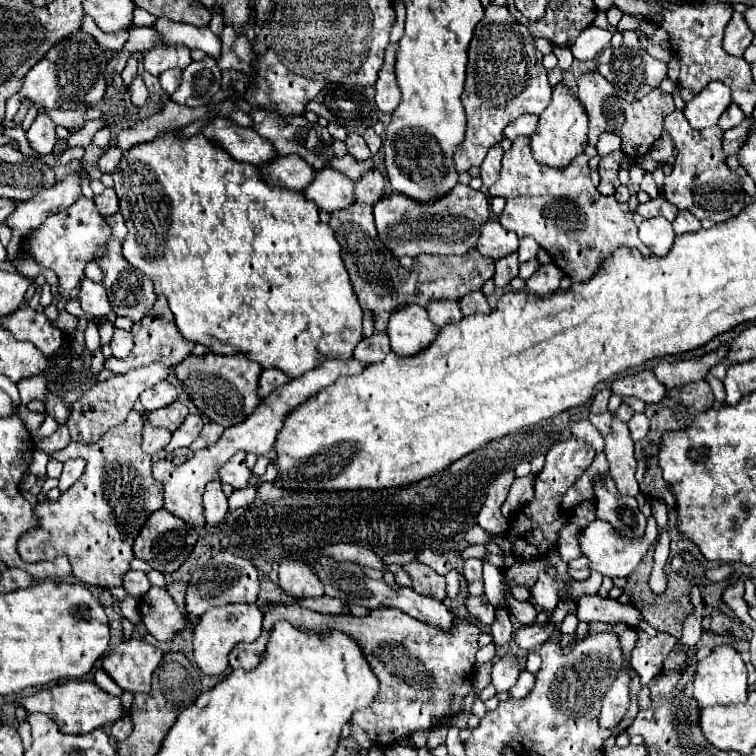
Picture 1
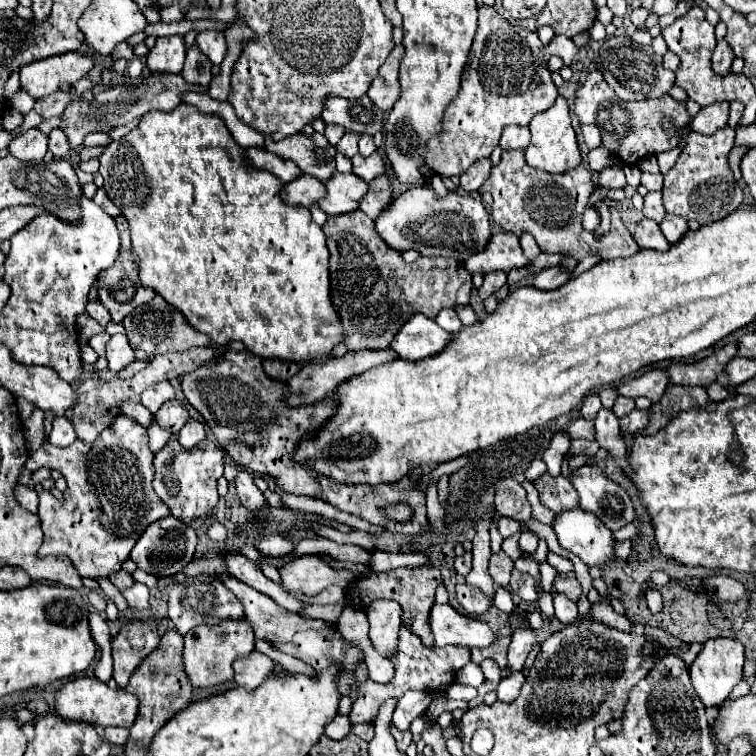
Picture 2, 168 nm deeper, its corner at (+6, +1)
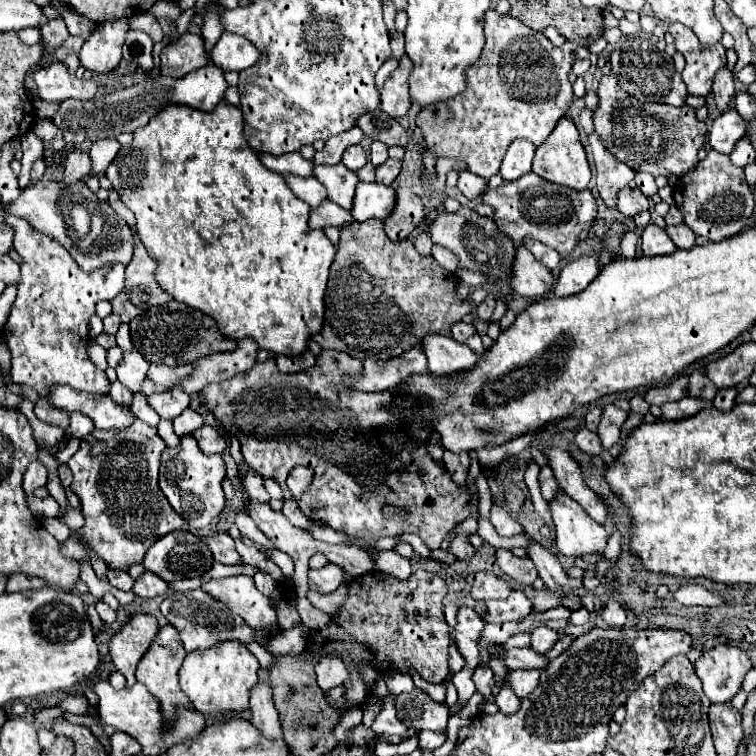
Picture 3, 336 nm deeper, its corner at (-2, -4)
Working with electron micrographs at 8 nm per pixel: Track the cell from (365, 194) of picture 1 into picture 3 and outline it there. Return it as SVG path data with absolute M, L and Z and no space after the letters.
M397 188L397 206L391 210L389 218L383 220L385 232L391 240L409 238L417 224L425 218L421 198L409 188Z

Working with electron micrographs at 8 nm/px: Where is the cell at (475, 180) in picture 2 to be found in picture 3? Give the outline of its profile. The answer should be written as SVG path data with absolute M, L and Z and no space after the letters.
M461 172L457 188L463 192L465 198L475 200L475 198L479 198L485 192L487 180L481 178L481 176L477 176L477 174L471 174L471 172Z

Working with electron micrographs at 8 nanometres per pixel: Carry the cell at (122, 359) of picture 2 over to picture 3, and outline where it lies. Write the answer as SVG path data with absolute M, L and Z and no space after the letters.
M131 350L131 352L123 354L123 360L119 362L119 366L115 370L117 370L119 382L123 386L127 386L131 392L139 392L145 376L147 376L149 362L137 350Z

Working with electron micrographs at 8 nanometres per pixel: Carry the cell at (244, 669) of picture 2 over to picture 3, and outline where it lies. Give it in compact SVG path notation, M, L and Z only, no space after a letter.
M257 682L251 690L251 722L271 740L281 738L281 720L279 712L273 706L273 690L265 686L263 682Z

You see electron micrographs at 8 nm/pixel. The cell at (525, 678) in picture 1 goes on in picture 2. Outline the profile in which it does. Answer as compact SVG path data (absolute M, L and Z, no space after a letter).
M521 671L511 673L507 679L501 679L501 683L497 687L497 699L503 703L513 703L519 697L523 681L525 681L525 675Z

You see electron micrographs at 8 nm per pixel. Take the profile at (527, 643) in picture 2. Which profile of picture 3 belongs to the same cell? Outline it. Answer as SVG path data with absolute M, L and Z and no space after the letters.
M541 626L541 628L537 628L537 630L531 632L531 648L537 650L539 654L543 654L549 648L553 648L553 644L557 642L557 638L559 636L557 636L555 630L549 630L549 628Z

